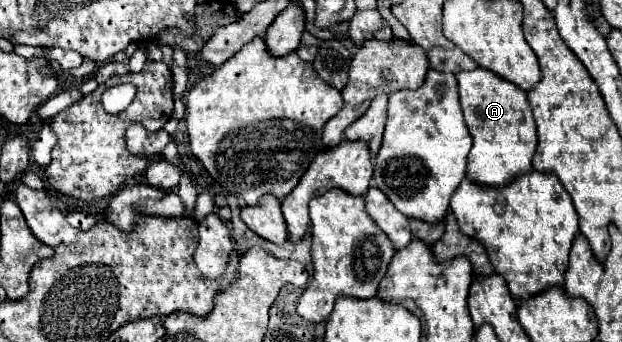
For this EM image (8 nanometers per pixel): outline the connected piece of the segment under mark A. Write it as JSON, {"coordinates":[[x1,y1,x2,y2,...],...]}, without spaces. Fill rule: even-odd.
{"coordinates":[[483,68,455,74,455,78,465,124,473,138,467,178,485,186,503,186,509,180,531,172,531,158,537,148,537,130,527,94,513,82,507,82,505,78,499,78,497,74,491,74,491,70]]}

